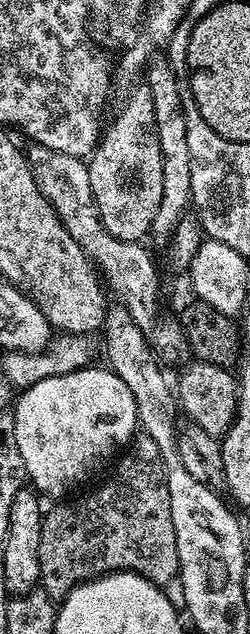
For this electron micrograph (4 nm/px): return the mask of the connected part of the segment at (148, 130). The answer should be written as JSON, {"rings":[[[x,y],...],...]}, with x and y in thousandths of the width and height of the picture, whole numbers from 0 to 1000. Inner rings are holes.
{"rings":[[[580,134],[540,136],[500,156],[504,164],[476,172],[440,202],[432,194],[356,246],[352,262],[412,361],[480,380],[544,383],[604,369],[600,356],[656,298],[656,267],[624,210],[624,178],[608,178],[608,140]]]}

